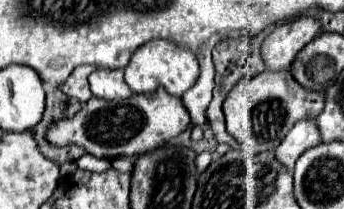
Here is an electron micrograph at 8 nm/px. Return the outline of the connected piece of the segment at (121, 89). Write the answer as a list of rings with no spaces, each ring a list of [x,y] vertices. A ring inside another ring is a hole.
[[[95,70],[89,76],[89,86],[95,98],[123,100],[131,96],[131,90],[123,80],[123,70]]]

